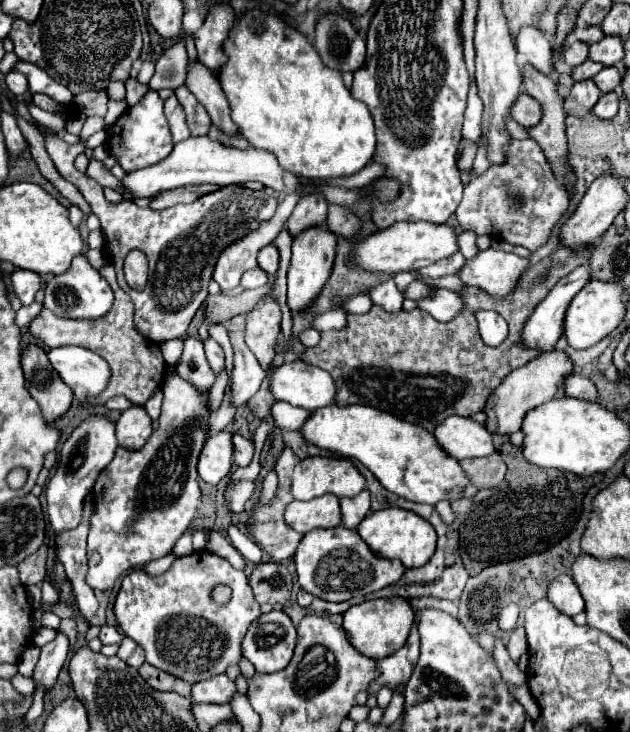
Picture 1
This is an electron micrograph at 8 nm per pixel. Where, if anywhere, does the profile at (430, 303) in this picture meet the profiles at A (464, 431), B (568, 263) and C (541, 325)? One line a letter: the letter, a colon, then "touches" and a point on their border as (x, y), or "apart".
A: apart
B: touches (438, 319)
C: apart

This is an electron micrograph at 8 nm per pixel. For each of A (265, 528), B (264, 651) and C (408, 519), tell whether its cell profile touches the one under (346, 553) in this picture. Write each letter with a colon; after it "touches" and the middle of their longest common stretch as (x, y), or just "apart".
A: touches (297, 546)
B: apart
C: touches (378, 555)

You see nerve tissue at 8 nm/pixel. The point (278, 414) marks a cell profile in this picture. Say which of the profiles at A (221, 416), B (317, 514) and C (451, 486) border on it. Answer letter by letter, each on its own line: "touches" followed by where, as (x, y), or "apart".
A: apart
B: apart
C: touches (304, 421)

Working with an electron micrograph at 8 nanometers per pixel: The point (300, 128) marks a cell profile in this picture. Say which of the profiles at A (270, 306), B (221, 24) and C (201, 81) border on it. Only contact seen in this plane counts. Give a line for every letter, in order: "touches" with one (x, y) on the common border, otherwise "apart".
A: apart
B: touches (222, 49)
C: touches (227, 103)

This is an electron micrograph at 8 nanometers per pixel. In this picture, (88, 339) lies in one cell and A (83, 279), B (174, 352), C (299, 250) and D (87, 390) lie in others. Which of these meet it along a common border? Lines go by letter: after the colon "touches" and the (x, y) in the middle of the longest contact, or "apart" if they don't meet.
A: touches (87, 318)
B: touches (162, 355)
C: apart
D: touches (97, 355)

